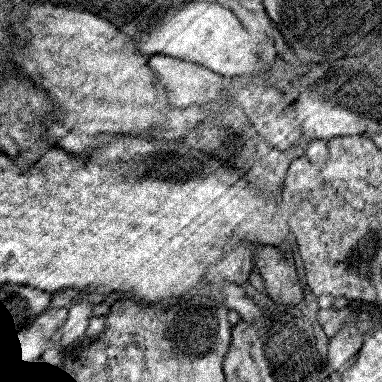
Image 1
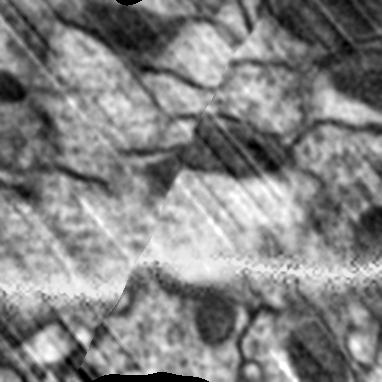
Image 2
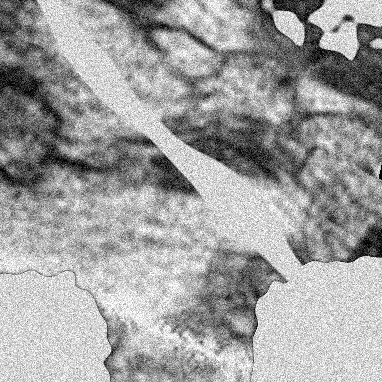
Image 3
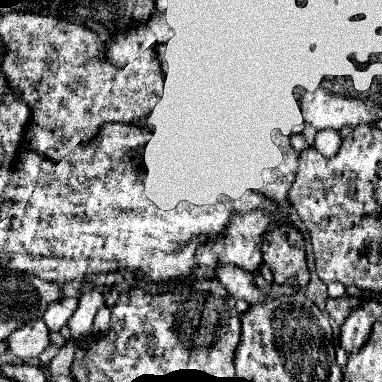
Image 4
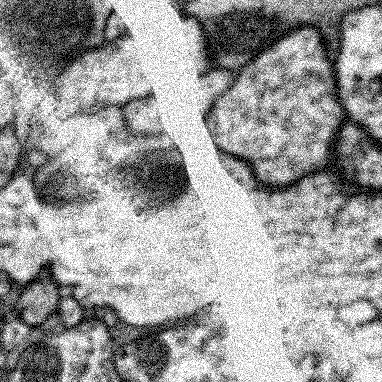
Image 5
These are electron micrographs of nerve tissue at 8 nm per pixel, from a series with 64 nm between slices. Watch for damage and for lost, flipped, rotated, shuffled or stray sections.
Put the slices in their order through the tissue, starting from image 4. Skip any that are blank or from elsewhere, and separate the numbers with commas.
4, 1, 3, 2, 5

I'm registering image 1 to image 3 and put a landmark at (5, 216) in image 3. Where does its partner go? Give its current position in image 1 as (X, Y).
(16, 203)

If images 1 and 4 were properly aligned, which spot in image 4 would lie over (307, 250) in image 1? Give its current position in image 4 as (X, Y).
(317, 239)

